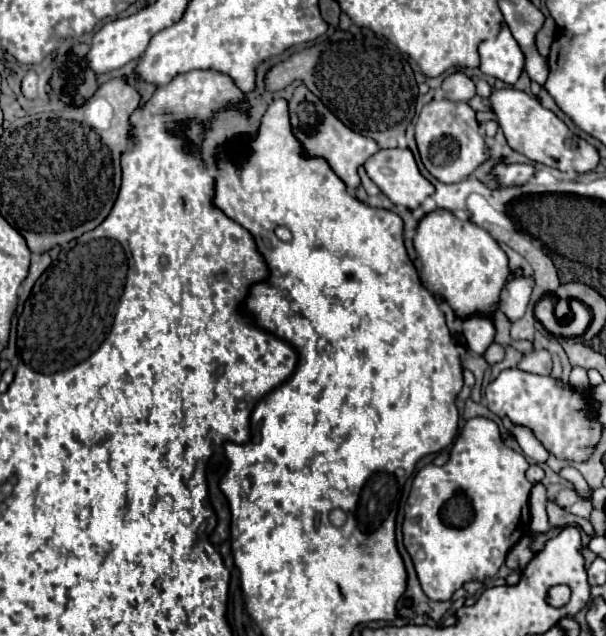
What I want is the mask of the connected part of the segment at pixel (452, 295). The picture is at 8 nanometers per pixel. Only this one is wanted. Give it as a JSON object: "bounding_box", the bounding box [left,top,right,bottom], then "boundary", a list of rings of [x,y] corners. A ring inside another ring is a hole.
{"bounding_box":[414,211,510,319],"boundary":[[[450,211],[428,213],[414,237],[414,249],[422,261],[422,285],[438,291],[452,307],[456,317],[468,319],[470,315],[492,315],[498,309],[500,291],[510,275],[508,257],[488,231],[470,221],[456,219]]]}

